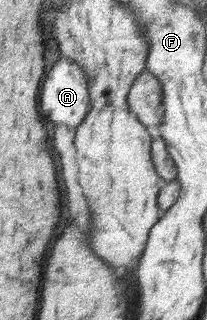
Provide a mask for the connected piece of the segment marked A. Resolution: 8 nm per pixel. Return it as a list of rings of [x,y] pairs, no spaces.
[[[61,58],[54,64],[47,74],[47,79],[43,82],[42,91],[42,114],[49,122],[55,126],[65,126],[65,128],[77,128],[83,123],[90,108],[90,90],[86,82],[86,74],[68,59]]]

